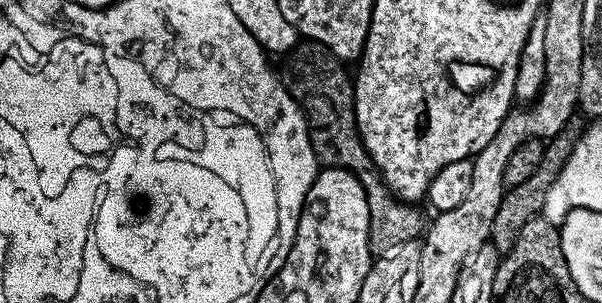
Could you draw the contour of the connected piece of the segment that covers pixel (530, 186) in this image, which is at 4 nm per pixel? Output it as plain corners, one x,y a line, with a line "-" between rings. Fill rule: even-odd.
574,113
571,121
567,121
567,125
559,129
559,133
555,133
555,137
545,143
543,158
539,160
535,173
531,173
527,181
506,190
503,201
499,201
495,221
491,221
491,233
489,234
489,242
492,243
498,256
504,257
515,245
515,241
519,241
519,232
523,229
523,225
527,225
527,221
538,218
544,212
547,193
551,190
551,185
555,185
555,177
563,173
563,165
567,165
567,157
571,157
575,145
579,145
579,137
585,132
586,126
586,116

